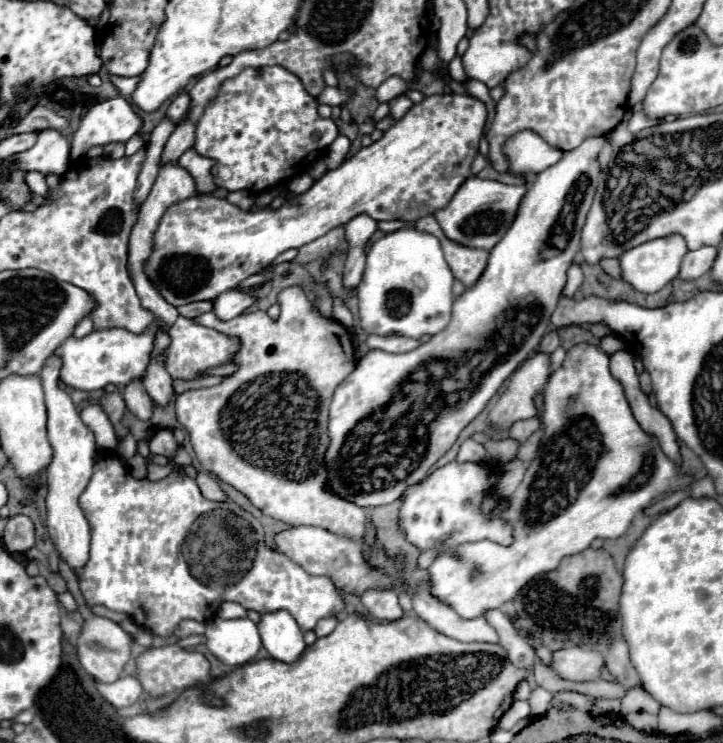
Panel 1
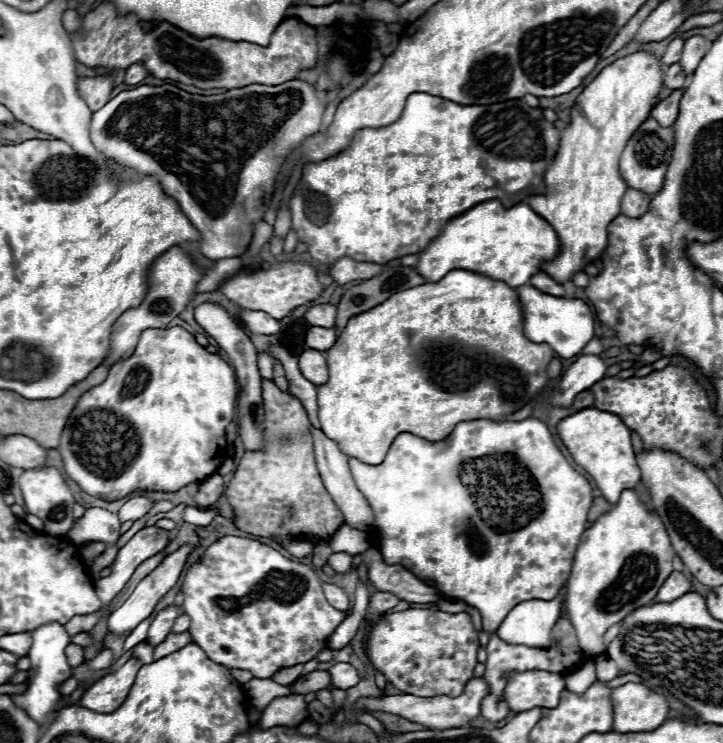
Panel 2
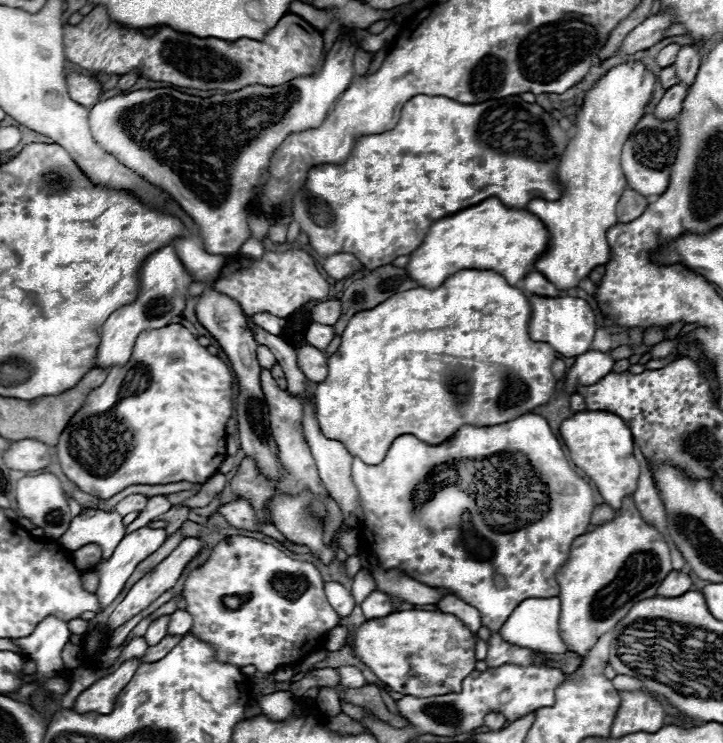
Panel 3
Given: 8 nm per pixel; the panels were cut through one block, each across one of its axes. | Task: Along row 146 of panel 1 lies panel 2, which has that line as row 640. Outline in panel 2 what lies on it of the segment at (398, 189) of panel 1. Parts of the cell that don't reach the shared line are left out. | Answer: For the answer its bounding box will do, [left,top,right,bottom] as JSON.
[366,610,480,698]

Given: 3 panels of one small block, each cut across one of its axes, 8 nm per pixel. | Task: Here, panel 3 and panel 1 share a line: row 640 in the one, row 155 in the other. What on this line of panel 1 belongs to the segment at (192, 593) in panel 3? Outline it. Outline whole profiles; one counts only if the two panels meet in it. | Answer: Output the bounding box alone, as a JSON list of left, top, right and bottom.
[194,66,338,194]

